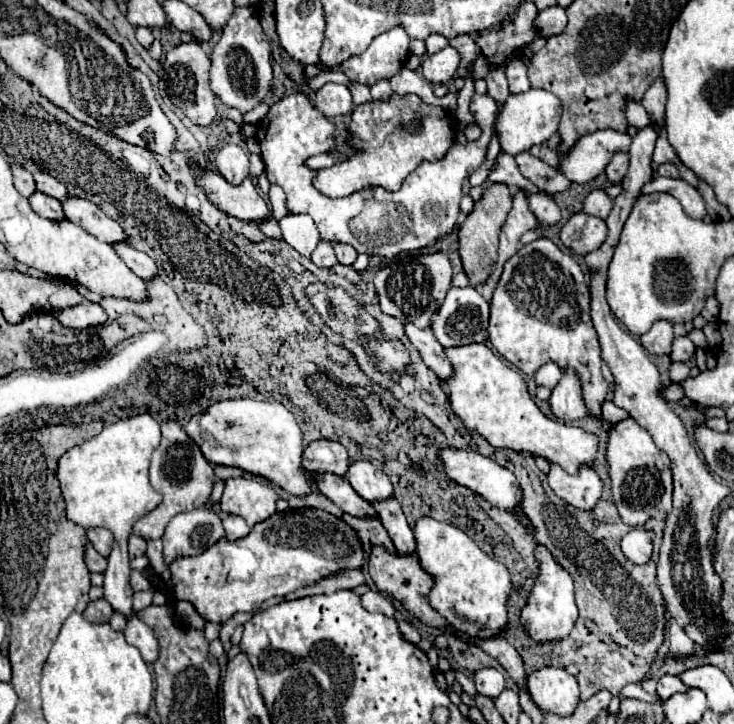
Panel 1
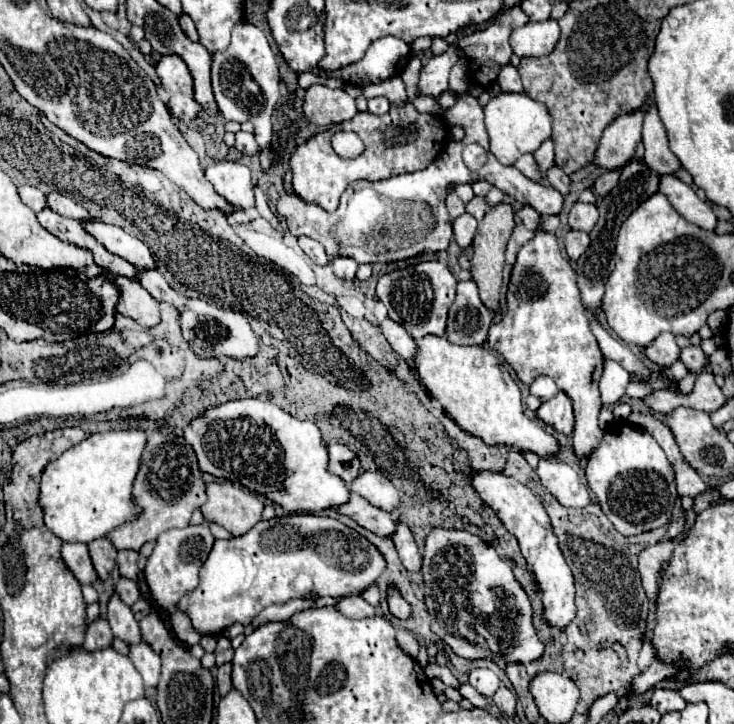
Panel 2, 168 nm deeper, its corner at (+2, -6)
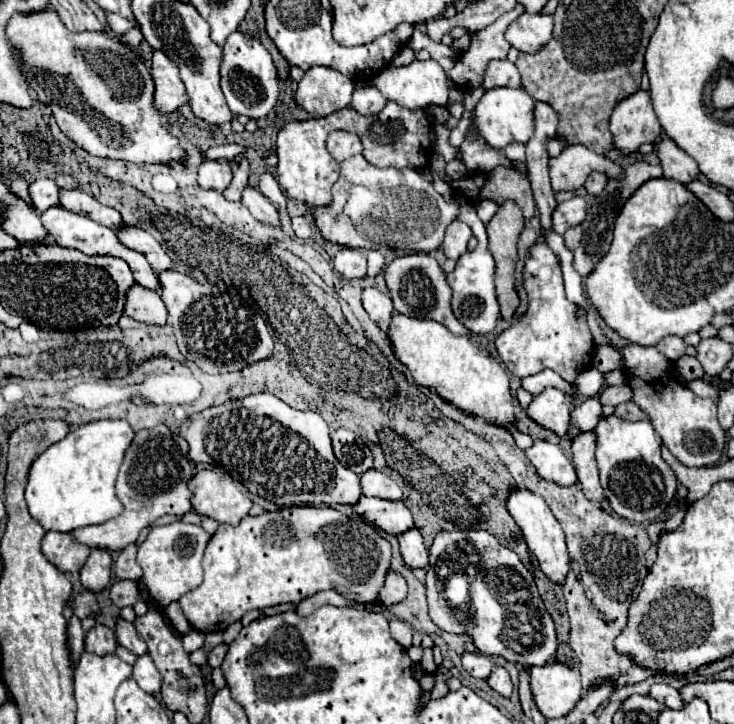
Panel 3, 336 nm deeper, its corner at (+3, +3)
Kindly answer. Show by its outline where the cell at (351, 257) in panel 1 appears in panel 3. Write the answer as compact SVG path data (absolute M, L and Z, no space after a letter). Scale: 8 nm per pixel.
M341 248L335 258L333 264L337 268L337 272L341 272L345 278L365 278L365 270L367 270L367 262L363 256L363 250L357 248Z

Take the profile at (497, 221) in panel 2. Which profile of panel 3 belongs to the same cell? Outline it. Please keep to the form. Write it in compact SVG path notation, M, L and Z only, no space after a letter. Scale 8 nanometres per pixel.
M509 200L509 202L503 202L499 206L499 210L493 214L493 218L489 220L487 224L487 236L489 236L489 252L493 254L493 260L495 260L495 290L497 290L497 302L501 306L501 316L503 318L511 318L517 304L519 304L519 298L513 290L513 270L515 270L515 262L517 262L517 238L523 230L523 214L519 210L519 206Z

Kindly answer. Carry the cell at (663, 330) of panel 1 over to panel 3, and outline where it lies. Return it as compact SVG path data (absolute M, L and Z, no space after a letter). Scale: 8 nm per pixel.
M665 336L657 346L655 346L665 358L669 358L671 362L679 360L685 354L685 342L679 336Z

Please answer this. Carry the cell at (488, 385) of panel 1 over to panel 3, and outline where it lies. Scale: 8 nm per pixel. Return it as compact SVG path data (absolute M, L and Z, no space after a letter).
M395 312L389 338L397 360L409 368L415 384L435 390L443 400L455 404L465 414L483 418L489 424L505 428L515 424L509 376L485 348L471 340L471 336L455 336L435 320L415 320Z

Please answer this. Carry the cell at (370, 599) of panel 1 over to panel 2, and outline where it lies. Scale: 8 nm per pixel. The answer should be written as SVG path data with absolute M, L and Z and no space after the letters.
M352 595L352 597L342 597L336 605L334 605L344 617L350 619L362 619L362 617L374 617L374 607L370 603L366 603L362 597Z

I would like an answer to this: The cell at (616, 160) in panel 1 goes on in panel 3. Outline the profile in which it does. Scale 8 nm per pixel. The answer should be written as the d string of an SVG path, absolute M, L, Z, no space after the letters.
M593 172L593 174L589 174L589 178L587 178L587 182L585 182L585 188L587 188L589 194L599 196L599 194L603 192L607 180L609 180L607 174L603 174L603 172Z

